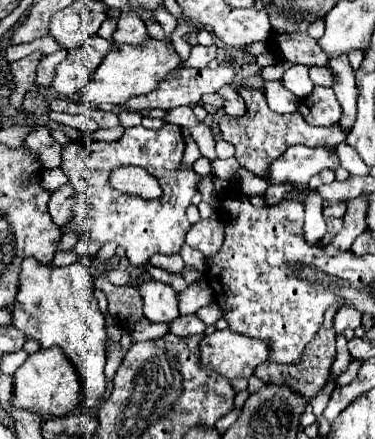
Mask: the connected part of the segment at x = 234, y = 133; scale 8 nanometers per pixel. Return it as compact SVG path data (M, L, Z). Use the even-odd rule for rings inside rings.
M240 87L238 93L244 97L248 113L240 119L224 117L220 121L220 129L222 129L224 141L228 141L236 147L236 161L258 177L264 177L272 159L282 155L290 145L298 145L298 143L302 143L302 145L338 145L346 139L346 133L338 125L312 127L302 119L302 115L298 111L290 113L290 115L274 113L266 103L264 93L258 89Z

